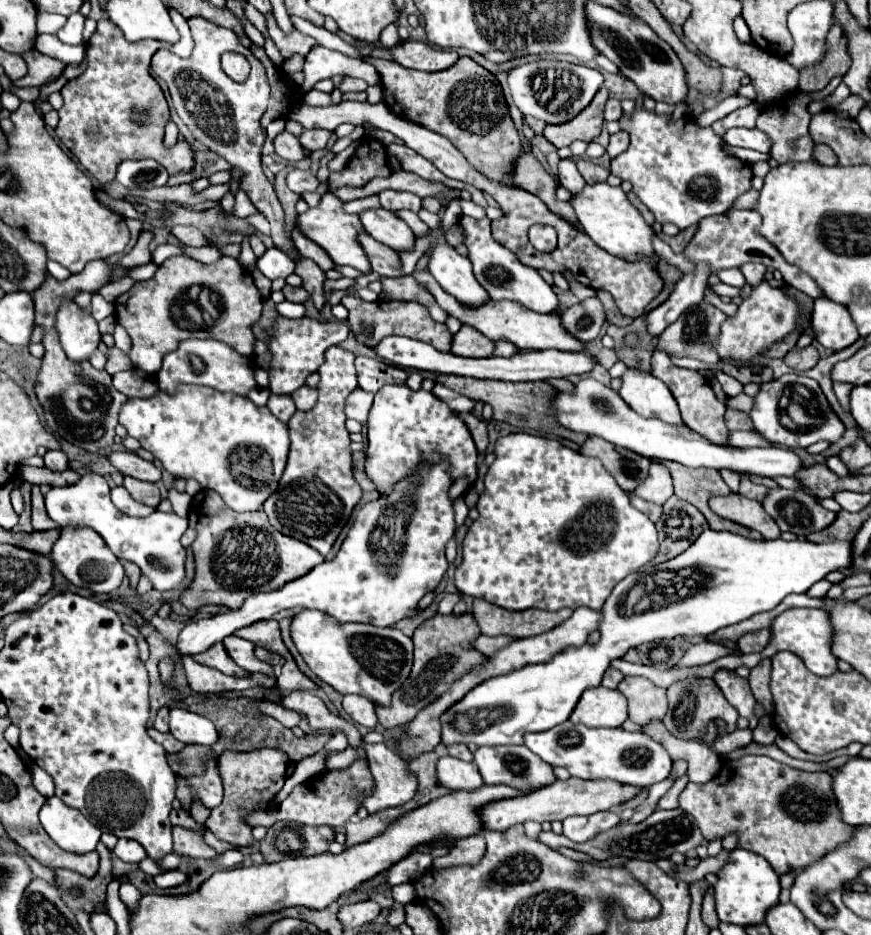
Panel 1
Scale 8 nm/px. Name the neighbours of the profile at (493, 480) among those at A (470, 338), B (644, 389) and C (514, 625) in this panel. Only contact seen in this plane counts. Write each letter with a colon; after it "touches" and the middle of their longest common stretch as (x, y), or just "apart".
A: apart
B: apart
C: touches (524, 609)

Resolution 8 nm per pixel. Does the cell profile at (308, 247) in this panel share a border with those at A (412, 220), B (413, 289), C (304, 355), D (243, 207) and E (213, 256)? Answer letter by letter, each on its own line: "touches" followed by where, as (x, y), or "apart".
A: apart
B: apart
C: apart
D: apart
E: apart

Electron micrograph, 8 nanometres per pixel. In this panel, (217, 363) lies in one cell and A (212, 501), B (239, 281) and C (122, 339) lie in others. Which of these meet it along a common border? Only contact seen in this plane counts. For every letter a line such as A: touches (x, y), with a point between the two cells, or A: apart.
A: apart
B: touches (202, 339)
C: apart

